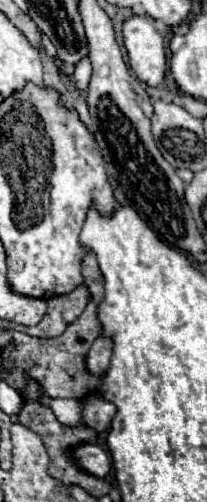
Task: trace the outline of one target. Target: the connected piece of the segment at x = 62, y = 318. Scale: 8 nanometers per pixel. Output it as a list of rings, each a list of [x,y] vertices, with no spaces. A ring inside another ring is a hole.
[[[77,287],[75,291],[59,297],[51,297],[47,303],[47,321],[41,321],[35,327],[17,327],[19,331],[33,335],[33,337],[57,337],[65,331],[65,327],[75,321],[85,305],[87,305],[89,293],[85,287]]]

